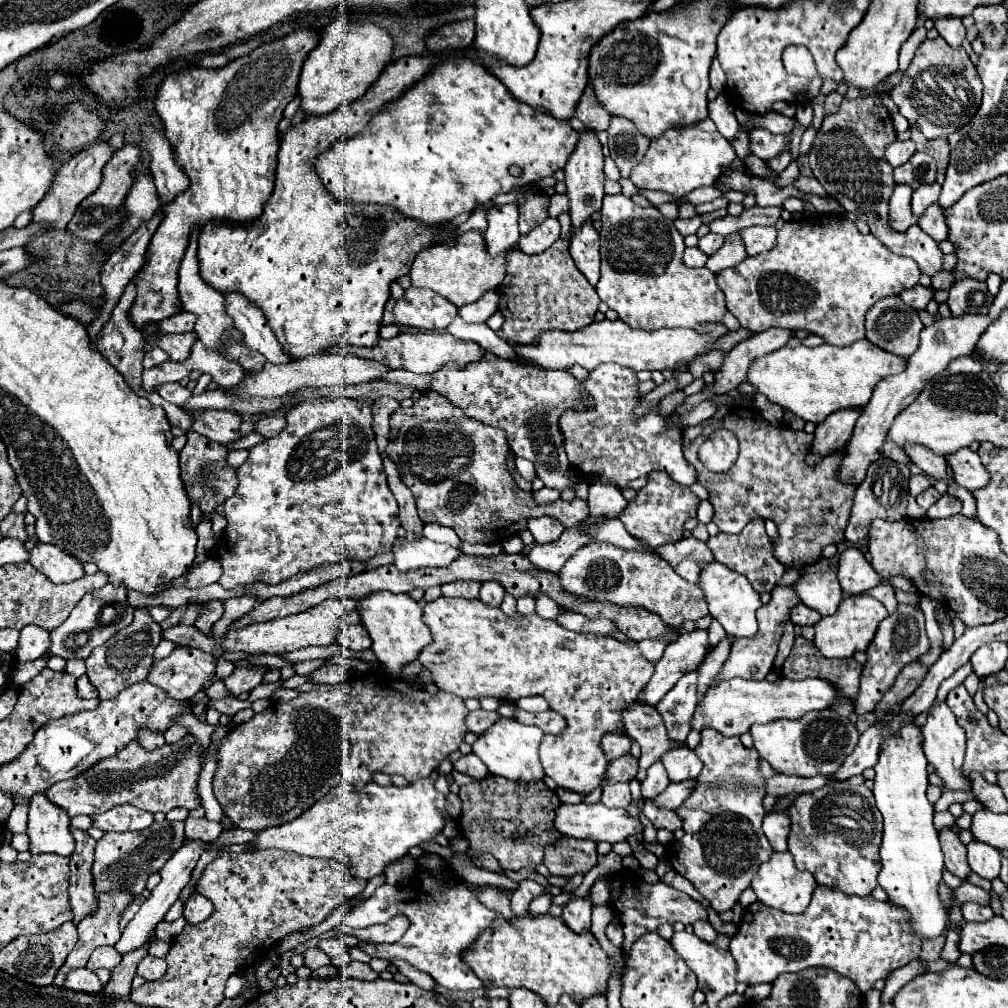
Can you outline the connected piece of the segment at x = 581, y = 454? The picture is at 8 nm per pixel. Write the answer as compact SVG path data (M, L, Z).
M601 364L589 372L587 380L581 382L581 392L591 396L593 404L585 410L565 410L559 418L563 448L573 470L587 476L589 482L611 484L619 490L629 488L633 480L655 470L667 472L683 486L697 482L693 468L685 462L681 452L683 430L677 426L667 426L669 418L659 414L659 404L641 418L633 416L633 410L643 400L635 370L615 364Z

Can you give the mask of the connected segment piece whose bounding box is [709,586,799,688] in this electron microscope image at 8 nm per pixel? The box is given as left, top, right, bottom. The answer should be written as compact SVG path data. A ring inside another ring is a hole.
M775 588L771 592L771 602L761 606L757 610L757 616L759 616L759 632L753 636L753 638L737 638L731 646L731 652L729 652L729 658L725 660L725 664L721 666L719 674L711 680L709 688L713 688L717 682L723 682L723 680L729 680L729 678L735 678L737 674L741 678L747 678L747 680L765 680L765 676L771 672L773 668L773 660L775 660L775 654L777 654L777 644L779 644L779 638L783 634L783 624L789 620L789 610L799 602L797 594L793 594L793 588Z

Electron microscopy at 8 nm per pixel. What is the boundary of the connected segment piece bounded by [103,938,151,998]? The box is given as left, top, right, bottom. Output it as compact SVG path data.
M151 938L143 946L127 952L127 954L123 954L121 964L111 972L109 984L103 988L105 994L111 994L115 998L127 998L129 996L129 992L131 992L131 980L135 976L135 968L147 956L149 944L151 944Z

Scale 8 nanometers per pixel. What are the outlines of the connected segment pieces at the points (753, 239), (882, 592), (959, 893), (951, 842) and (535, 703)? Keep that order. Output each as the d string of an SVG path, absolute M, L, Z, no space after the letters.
M749 226L739 230L739 236L747 248L747 256L757 256L775 246L777 230L773 226Z
M889 584L875 586L875 588L869 590L867 594L871 594L873 598L877 598L877 600L887 608L887 612L891 612L891 608L893 608L893 588L891 588Z
M963 882L961 888L953 890L953 894L955 894L955 902L957 902L957 904L977 902L977 904L985 906L985 904L989 904L989 900L991 900L991 892L979 888L979 886L973 886L973 884L969 884L969 882Z
M941 828L939 840L945 854L945 868L959 878L967 878L967 874L971 872L967 864L967 848L959 840L957 832L953 832L951 828Z
M541 696L523 698L523 700L517 702L517 706L523 708L523 710L527 710L527 712L545 712L545 710L549 710L549 704L547 704L545 698L541 698Z

